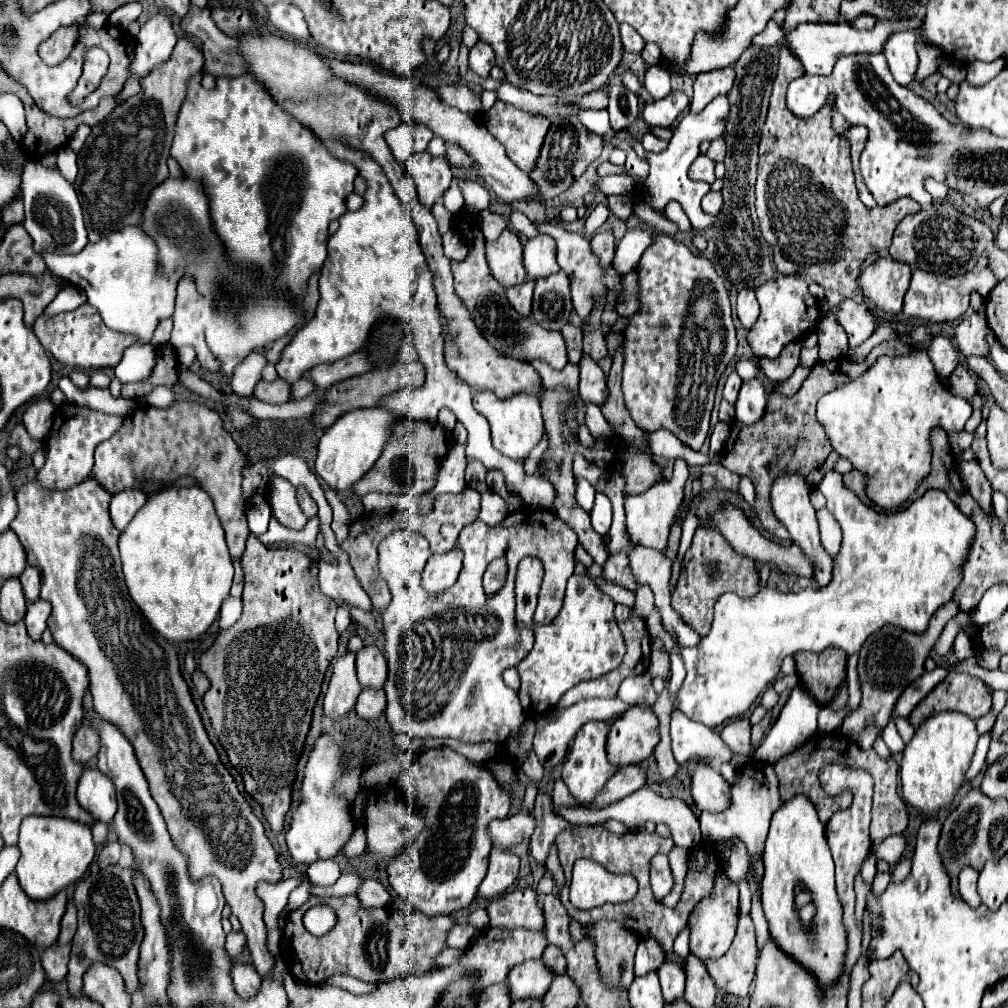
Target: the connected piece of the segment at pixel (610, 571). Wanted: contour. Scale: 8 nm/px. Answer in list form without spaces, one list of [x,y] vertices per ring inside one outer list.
[[[619,550],[619,552],[611,552],[605,566],[603,566],[603,580],[615,582],[623,588],[627,588],[629,592],[637,590],[637,578],[631,574],[629,570],[629,554],[627,550]]]

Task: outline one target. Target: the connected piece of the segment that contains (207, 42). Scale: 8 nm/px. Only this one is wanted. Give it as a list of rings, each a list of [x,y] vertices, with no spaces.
[[[189,6],[189,12],[181,20],[181,30],[185,36],[193,36],[201,44],[205,56],[203,72],[219,76],[243,76],[245,60],[239,54],[237,38],[223,34],[209,16],[209,8]]]

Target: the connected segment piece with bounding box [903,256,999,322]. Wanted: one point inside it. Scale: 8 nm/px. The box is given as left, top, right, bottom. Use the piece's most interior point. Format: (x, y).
(933, 298)

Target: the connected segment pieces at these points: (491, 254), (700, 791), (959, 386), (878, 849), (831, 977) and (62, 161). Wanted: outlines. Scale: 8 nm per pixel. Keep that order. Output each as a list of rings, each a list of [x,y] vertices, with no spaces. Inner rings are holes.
[[[505,230],[495,242],[487,242],[485,258],[489,264],[491,276],[505,288],[525,282],[527,276],[523,268],[523,246],[515,232]]]
[[[703,762],[691,776],[691,798],[699,810],[721,812],[729,806],[729,784],[717,770]]]
[[[959,366],[951,378],[949,378],[949,388],[951,392],[955,392],[957,396],[965,398],[965,400],[971,400],[977,392],[977,386],[975,386],[975,378],[969,374],[969,370],[965,366]]]
[[[889,836],[887,840],[883,840],[881,844],[877,844],[873,848],[873,854],[875,854],[877,860],[885,860],[885,862],[889,862],[893,866],[903,856],[905,846],[907,846],[907,840],[903,836]]]
[[[797,796],[785,802],[773,814],[769,836],[765,842],[763,866],[765,866],[765,874],[761,882],[761,894],[763,894],[763,912],[769,924],[771,940],[795,962],[801,962],[797,958],[807,958],[803,950],[841,950],[841,966],[839,966],[839,952],[837,952],[837,966],[817,966],[811,962],[803,962],[803,968],[807,968],[815,976],[819,990],[825,992],[829,986],[835,986],[839,978],[845,974],[847,930],[843,926],[843,908],[835,892],[833,858],[825,840],[825,828],[817,818],[815,806],[807,798]],[[797,884],[807,892],[817,892],[815,898],[823,898],[823,900],[813,900],[817,908],[817,916],[811,932],[803,926],[803,922],[797,916],[797,908],[795,908]]]
[[[69,146],[58,150],[57,167],[65,180],[75,182],[75,176],[78,174],[77,154]]]

